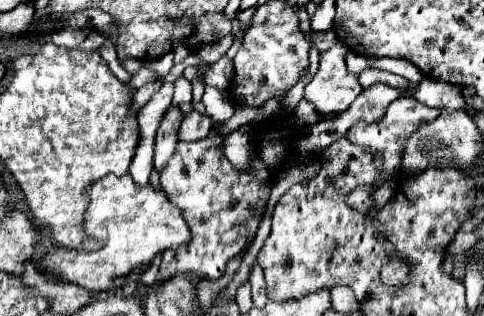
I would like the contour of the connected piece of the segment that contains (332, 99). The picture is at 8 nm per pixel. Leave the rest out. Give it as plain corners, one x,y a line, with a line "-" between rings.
334,45
320,53
320,67
312,81
304,87
304,99
308,99
318,113
330,115
346,111
362,91
356,75
348,73
344,57
344,45

